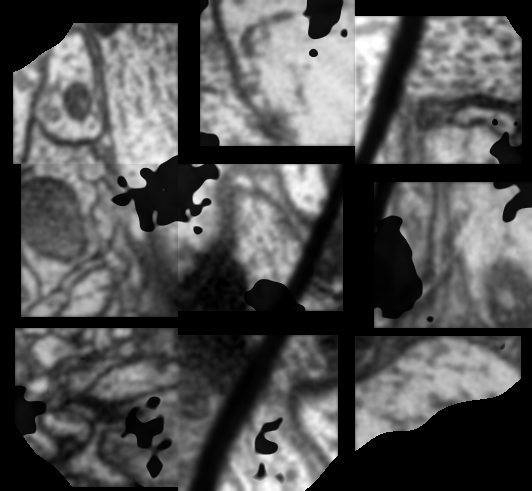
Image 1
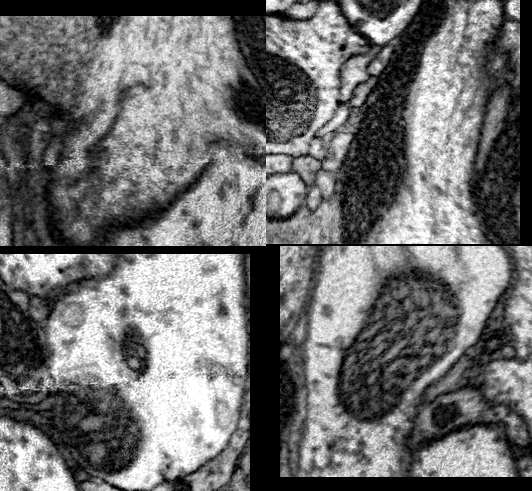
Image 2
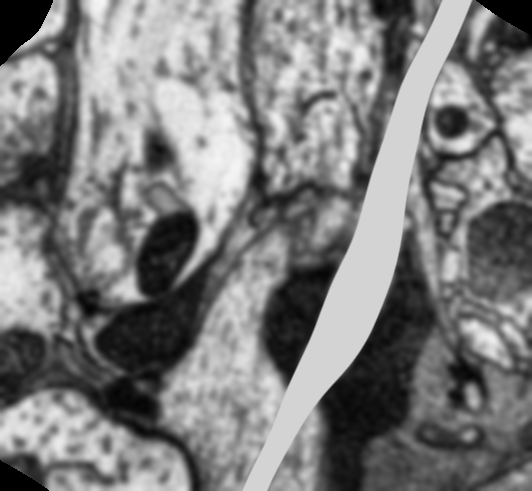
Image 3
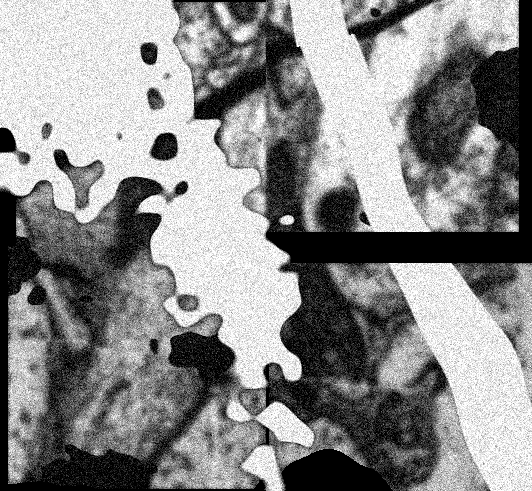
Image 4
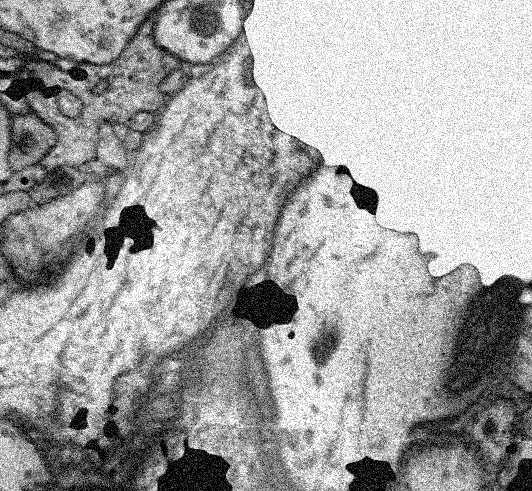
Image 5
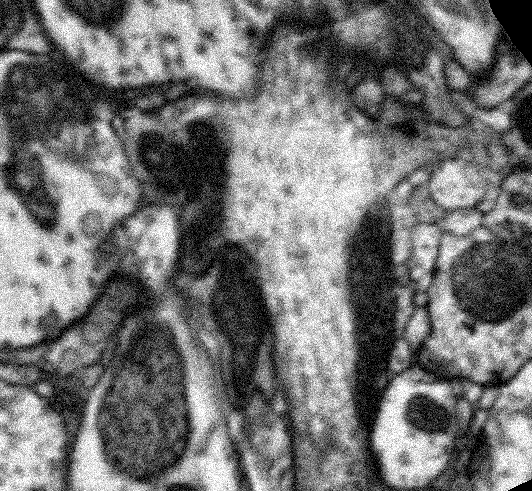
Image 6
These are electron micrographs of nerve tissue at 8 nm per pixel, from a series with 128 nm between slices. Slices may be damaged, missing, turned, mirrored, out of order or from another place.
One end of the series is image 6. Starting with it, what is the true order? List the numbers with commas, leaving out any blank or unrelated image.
6, 2, 4, 3, 1, 5

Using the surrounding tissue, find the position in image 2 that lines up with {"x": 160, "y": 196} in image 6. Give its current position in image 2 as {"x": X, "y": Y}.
{"x": 13, "y": 291}

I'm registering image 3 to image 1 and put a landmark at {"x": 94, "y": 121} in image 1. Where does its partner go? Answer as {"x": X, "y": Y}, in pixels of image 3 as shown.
{"x": 434, "y": 134}

